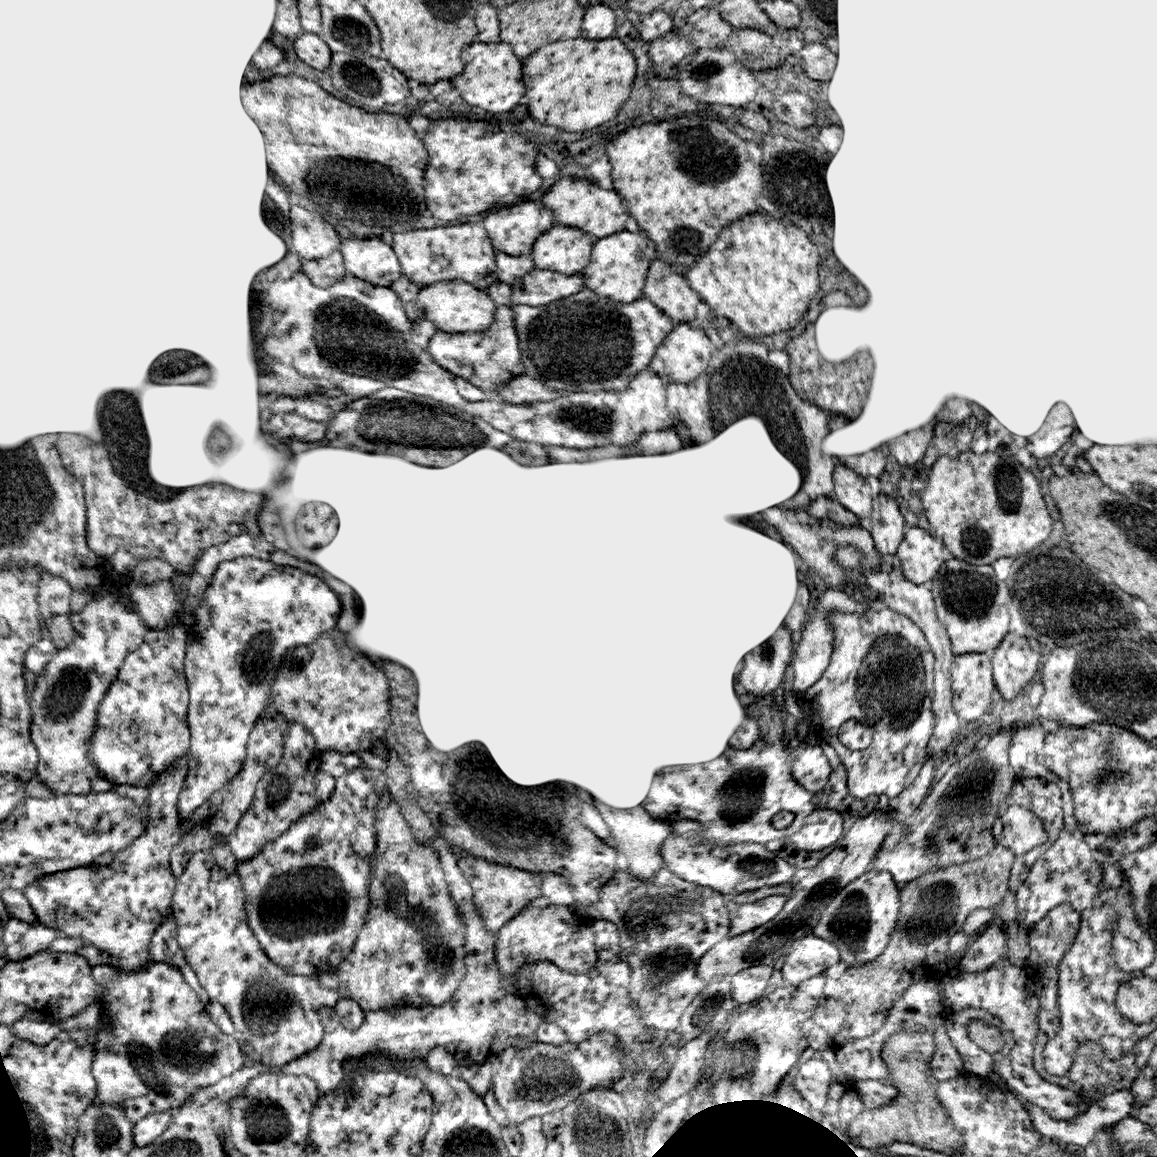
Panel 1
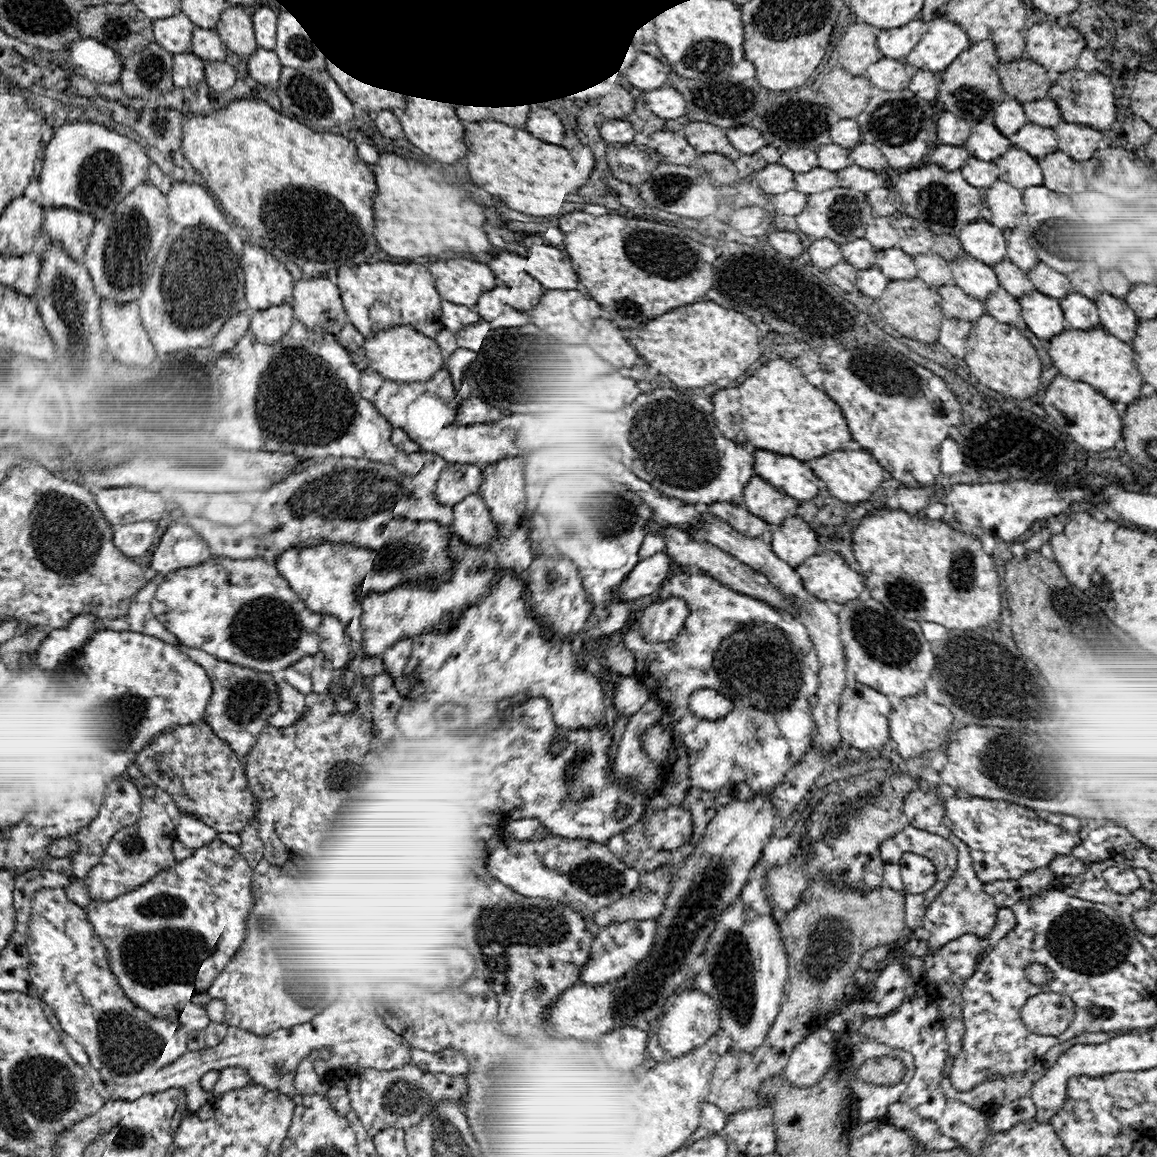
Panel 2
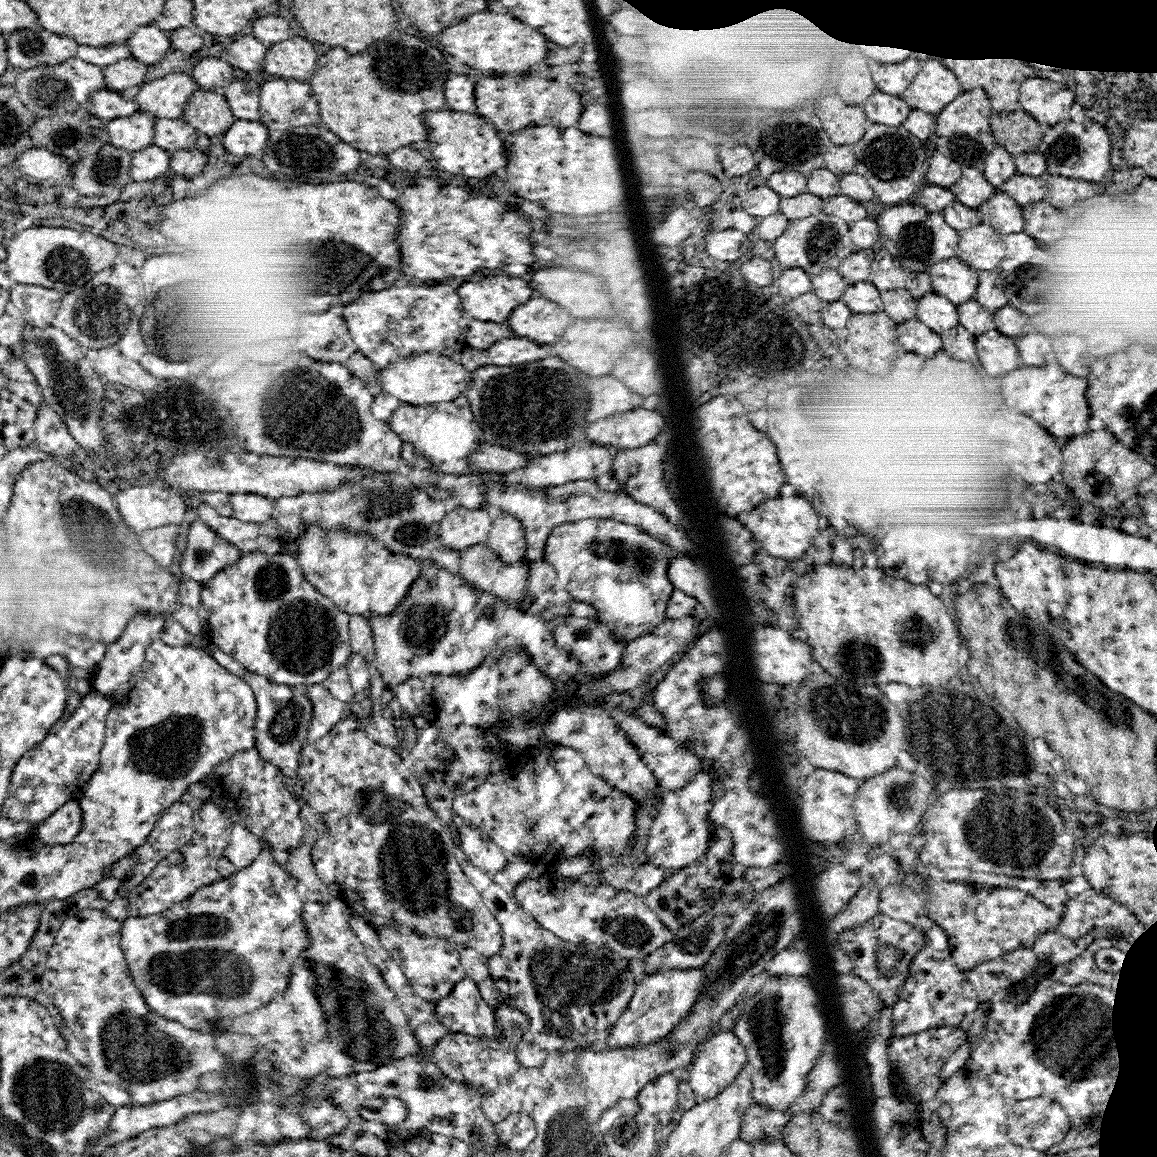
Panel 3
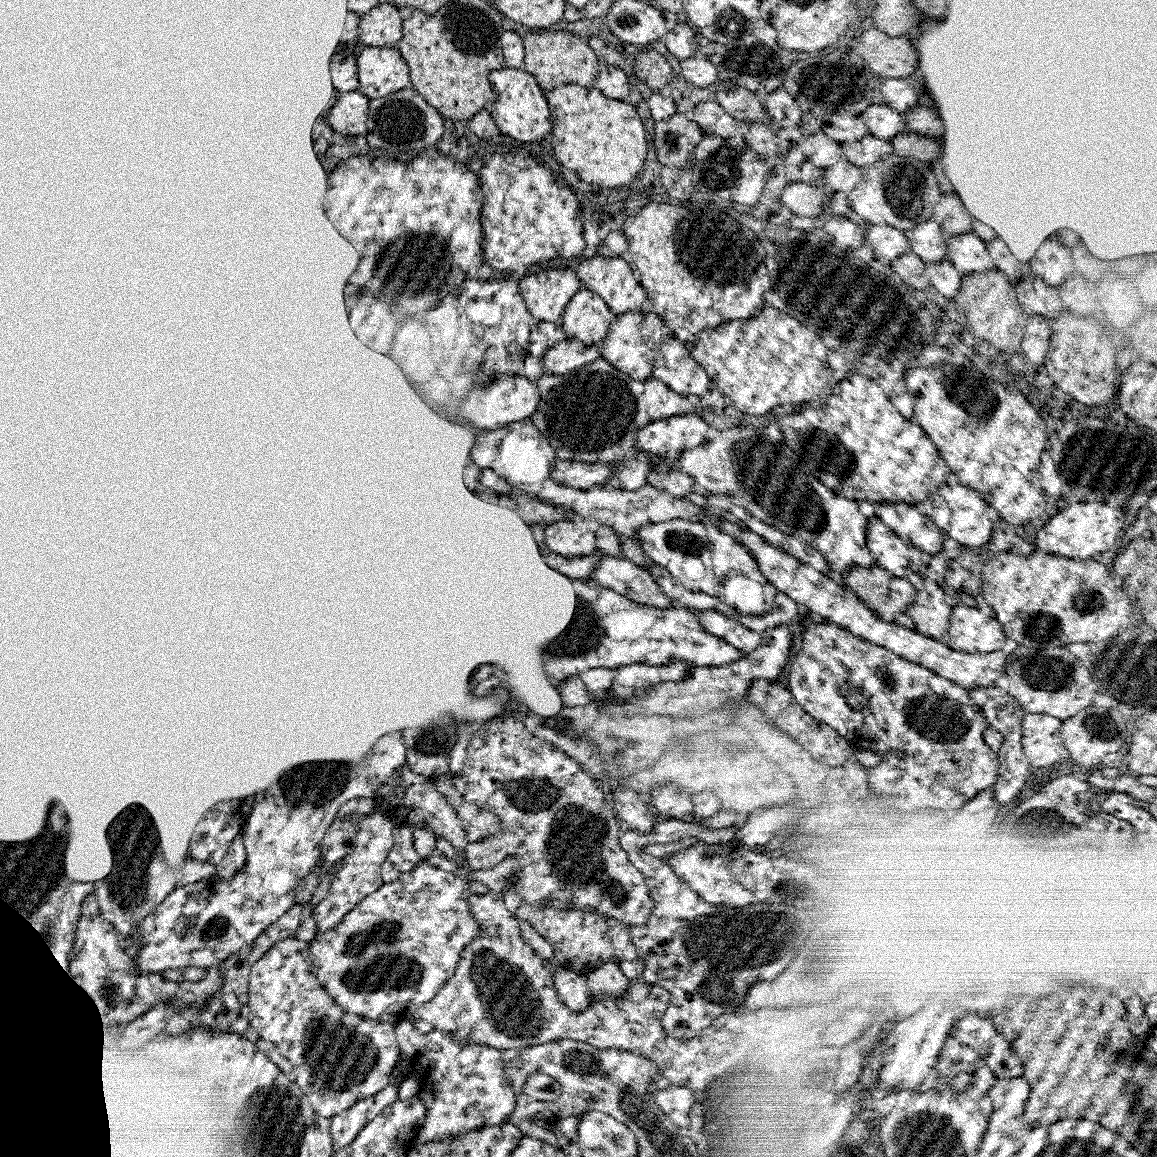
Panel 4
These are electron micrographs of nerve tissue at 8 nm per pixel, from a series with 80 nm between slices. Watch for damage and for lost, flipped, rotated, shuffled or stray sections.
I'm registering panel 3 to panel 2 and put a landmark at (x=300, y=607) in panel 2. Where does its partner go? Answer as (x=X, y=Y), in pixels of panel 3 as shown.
(x=331, y=611)

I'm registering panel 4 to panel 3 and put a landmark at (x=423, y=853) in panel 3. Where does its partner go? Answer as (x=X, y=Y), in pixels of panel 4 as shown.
(x=587, y=836)

